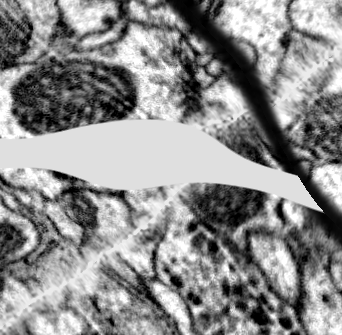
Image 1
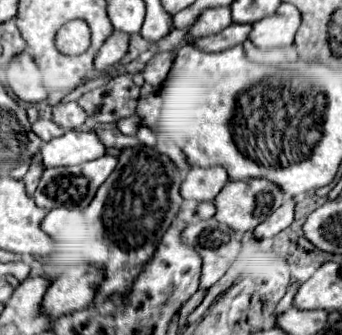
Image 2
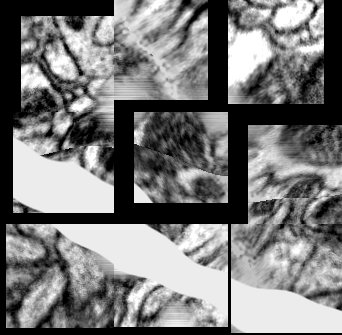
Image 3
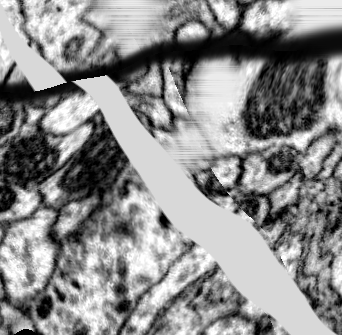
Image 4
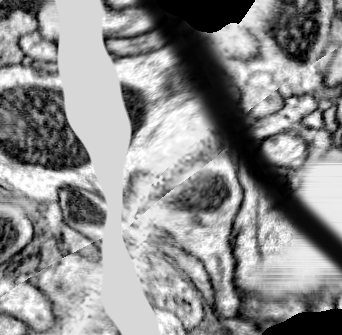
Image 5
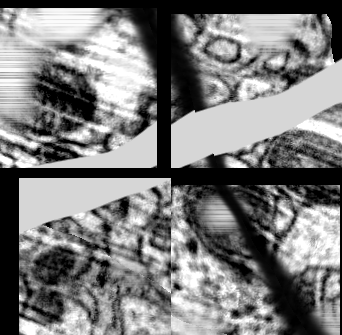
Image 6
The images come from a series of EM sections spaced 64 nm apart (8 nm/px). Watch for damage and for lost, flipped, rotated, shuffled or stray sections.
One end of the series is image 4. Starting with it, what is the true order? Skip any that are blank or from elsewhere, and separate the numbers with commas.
4, 6, 1, 2, 3, 5

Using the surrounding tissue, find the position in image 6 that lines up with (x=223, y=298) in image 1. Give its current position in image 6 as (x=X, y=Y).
(x=232, y=319)

